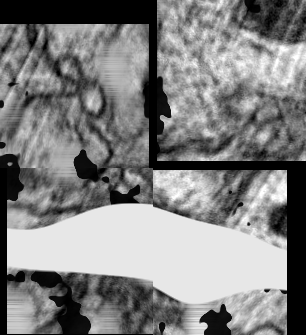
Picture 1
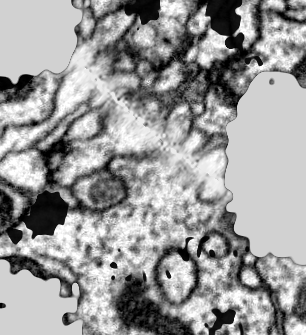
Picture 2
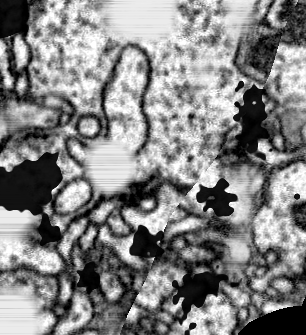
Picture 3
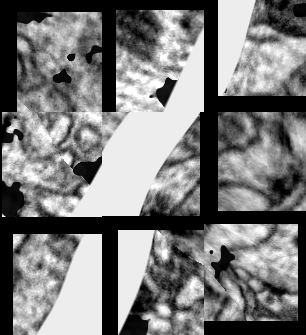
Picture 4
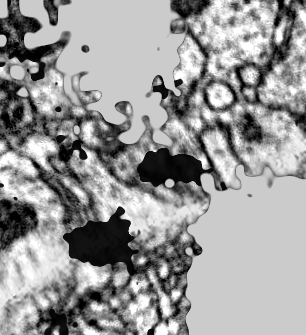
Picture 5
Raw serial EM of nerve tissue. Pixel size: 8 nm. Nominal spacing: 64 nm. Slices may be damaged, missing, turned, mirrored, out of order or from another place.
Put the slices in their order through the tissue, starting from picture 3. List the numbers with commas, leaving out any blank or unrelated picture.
3, 1, 5, 2, 4

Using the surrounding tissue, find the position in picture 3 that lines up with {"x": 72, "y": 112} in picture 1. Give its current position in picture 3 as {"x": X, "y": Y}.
{"x": 62, "y": 139}

